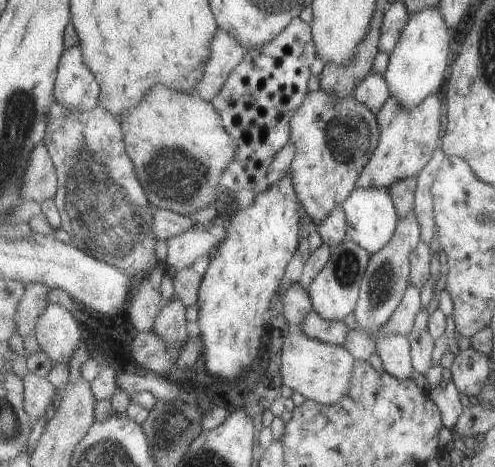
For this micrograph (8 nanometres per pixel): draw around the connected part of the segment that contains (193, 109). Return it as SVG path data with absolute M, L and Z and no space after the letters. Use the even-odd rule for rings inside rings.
M157 84L139 106L128 111L128 115L124 113L118 120L125 133L128 155L135 163L140 181L154 207L192 215L213 202L218 203L216 187L239 153L239 145L237 139L224 127L223 117L214 103L206 101L198 93L187 94Z

